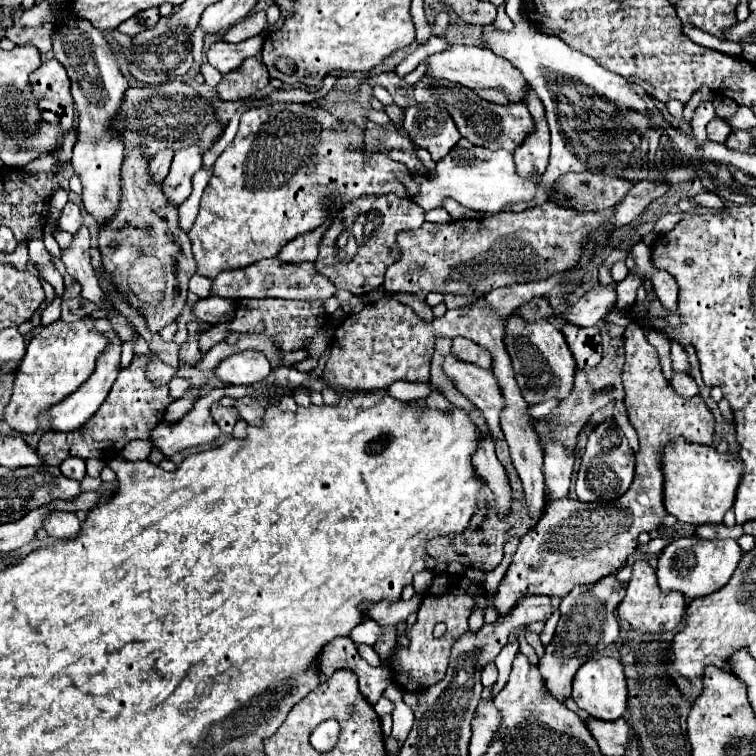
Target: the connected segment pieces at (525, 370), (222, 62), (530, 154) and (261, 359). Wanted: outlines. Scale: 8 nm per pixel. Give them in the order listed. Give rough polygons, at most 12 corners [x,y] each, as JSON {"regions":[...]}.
{"regions":[[[510,316],[506,348],[530,406],[564,400],[576,362],[548,320]],[[264,38],[240,44],[216,42],[206,60],[220,74],[238,68],[244,58],[262,50]],[[528,88],[526,106],[536,130],[516,148],[516,172],[544,174],[550,152],[550,132],[544,106]],[[262,352],[224,358],[214,374],[228,386],[250,386],[272,372]]]}

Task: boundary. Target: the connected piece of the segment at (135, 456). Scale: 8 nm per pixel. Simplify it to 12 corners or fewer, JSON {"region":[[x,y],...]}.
{"region":[[132,440],[120,452],[126,460],[146,460],[150,440]]}

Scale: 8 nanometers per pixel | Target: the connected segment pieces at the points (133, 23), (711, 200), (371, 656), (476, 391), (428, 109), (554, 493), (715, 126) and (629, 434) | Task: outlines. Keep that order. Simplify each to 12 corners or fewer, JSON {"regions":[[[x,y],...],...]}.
{"regions":[[[158,8],[138,12],[120,24],[120,32],[136,36],[154,28],[160,20]],[[710,192],[690,198],[698,206],[722,208],[724,202]],[[356,644],[358,654],[370,664],[380,666],[380,656],[372,646]],[[452,354],[444,372],[502,440],[504,398],[492,372]],[[408,106],[402,126],[418,146],[444,158],[462,138],[448,110]],[[558,442],[544,448],[546,498],[564,498],[574,456]],[[722,118],[708,122],[708,138],[724,144],[732,126]],[[624,403],[615,404],[613,418],[624,432],[634,453],[639,440],[628,420]]]}

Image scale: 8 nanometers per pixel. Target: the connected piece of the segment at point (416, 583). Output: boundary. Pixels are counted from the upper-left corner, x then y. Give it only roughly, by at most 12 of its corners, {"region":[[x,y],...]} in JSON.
{"region":[[424,570],[414,576],[415,592],[424,595],[430,587],[434,574]]}

